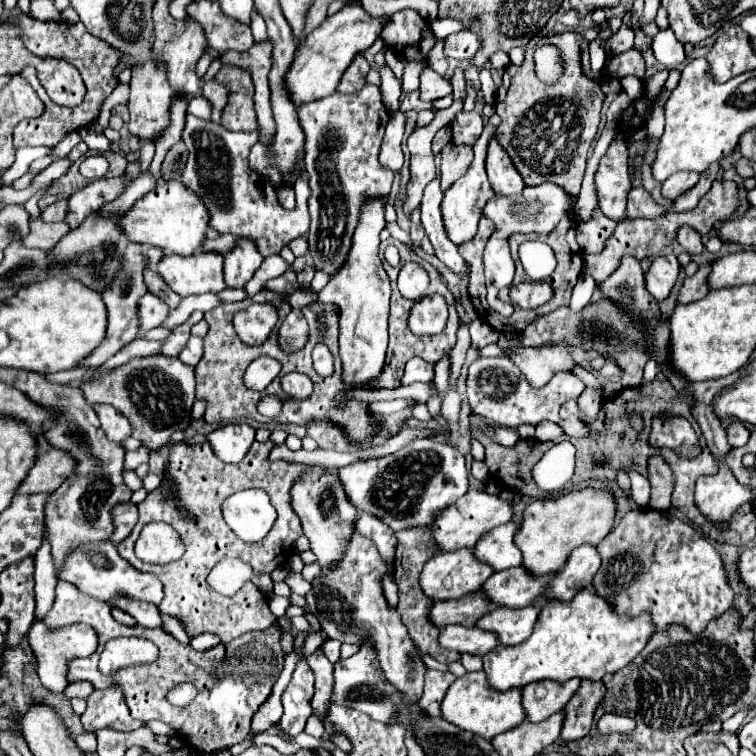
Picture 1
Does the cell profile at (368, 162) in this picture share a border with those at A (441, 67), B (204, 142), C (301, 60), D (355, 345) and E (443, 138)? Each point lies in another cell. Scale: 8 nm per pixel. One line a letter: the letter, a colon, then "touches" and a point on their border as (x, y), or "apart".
A: apart
B: touches (307, 204)
C: touches (316, 100)
D: touches (354, 231)
E: apart

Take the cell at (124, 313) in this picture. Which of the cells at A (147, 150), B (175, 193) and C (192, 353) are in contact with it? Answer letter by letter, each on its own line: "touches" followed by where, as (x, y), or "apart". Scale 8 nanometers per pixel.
A: apart
B: touches (133, 243)
C: apart

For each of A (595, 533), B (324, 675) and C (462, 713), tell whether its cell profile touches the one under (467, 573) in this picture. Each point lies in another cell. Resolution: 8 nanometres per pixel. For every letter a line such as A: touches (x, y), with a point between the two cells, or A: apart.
A: apart
B: apart
C: apart

